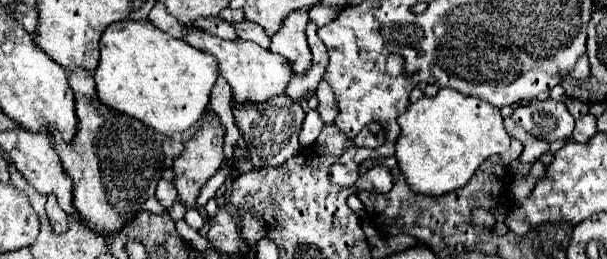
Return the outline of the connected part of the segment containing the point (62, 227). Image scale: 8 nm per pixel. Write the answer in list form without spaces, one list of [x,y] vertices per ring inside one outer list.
[[[55,194],[47,196],[47,206],[45,206],[45,210],[47,210],[49,222],[51,222],[51,226],[53,226],[53,232],[57,232],[57,234],[63,234],[63,232],[67,232],[67,228],[69,228],[67,214],[63,214],[63,210],[59,208]]]

